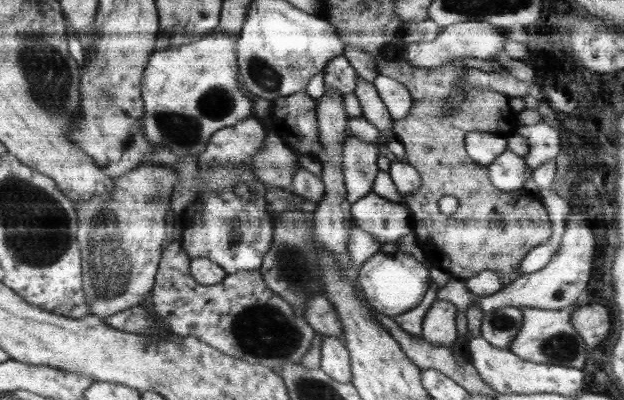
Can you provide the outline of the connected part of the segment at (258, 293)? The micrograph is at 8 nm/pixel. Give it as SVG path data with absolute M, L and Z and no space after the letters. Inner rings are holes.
M175 235L162 250L159 268L152 287L155 312L167 322L170 333L184 337L193 335L219 350L222 354L239 358L250 364L269 368L283 368L285 364L299 364L309 349L316 332L306 323L305 318L295 316L291 304L270 290L263 281L259 270L237 271L228 274L217 285L198 284L189 274L192 260L182 248L181 235Z

